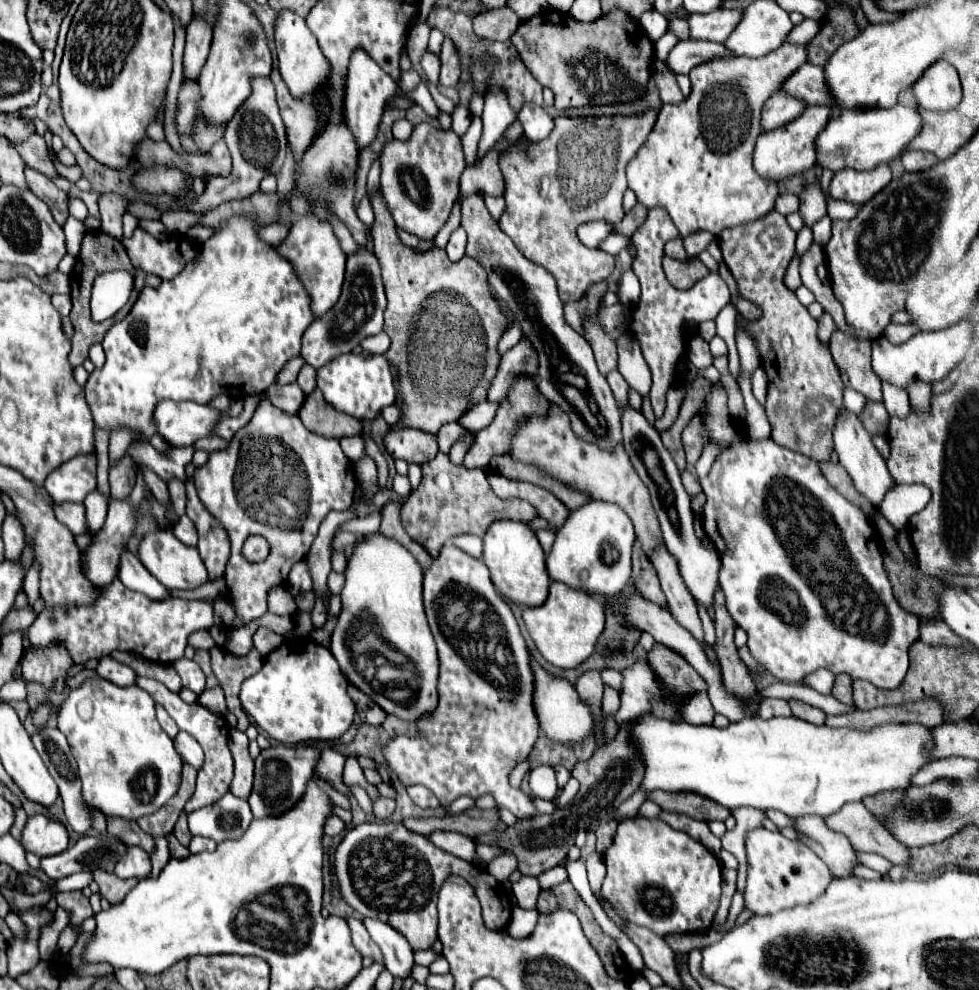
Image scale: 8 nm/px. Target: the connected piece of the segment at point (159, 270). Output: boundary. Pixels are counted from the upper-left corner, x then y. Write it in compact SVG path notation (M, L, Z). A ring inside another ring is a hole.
M137 228L131 238L123 240L123 246L135 268L151 270L161 280L177 276L183 266L199 254L189 238L169 236L167 240L157 240L143 228Z

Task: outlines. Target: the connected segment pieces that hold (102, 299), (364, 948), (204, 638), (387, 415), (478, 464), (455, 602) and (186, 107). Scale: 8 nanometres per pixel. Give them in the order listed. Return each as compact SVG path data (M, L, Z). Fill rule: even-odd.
M105 272L93 284L91 316L95 322L103 322L115 316L129 300L133 278L129 272Z
M345 918L349 928L351 928L351 938L353 938L353 946L363 954L363 956L371 956L375 962L383 962L383 956L379 952L379 948L375 946L375 942L369 938L367 928L363 926L363 922L359 918Z
M199 630L194 632L188 639L188 645L195 649L210 650L216 645L208 630Z
M397 406L385 408L385 410L383 410L383 420L385 420L391 428L395 428L395 426L399 424L399 420L401 420L401 410L399 410Z
M519 376L519 378L511 384L509 394L507 394L505 400L501 402L501 406L499 406L499 410L497 410L493 422L491 422L487 428L483 428L481 432L477 432L475 444L473 444L471 450L467 452L467 456L465 456L465 460L463 460L463 466L467 466L467 468L483 468L483 466L489 464L489 458L491 458L491 456L509 452L509 450L511 450L511 434L515 434L515 426L519 426L519 418L531 418L531 414L547 414L547 406L551 406L551 402L547 402L547 400L541 396L541 392L539 392L535 380L529 378L529 376ZM485 446L489 448L489 454L487 454L487 456L481 452L481 450L485 450Z
M451 542L443 546L439 558L425 570L423 604L441 662L439 706L433 710L435 714L431 718L417 724L417 730L421 732L419 738L395 736L389 744L383 746L383 758L389 770L405 788L413 784L427 786L439 798L441 806L449 806L459 796L477 798L483 794L493 794L499 806L505 807L519 819L534 817L537 812L531 798L521 790L511 788L507 780L509 772L519 762L527 760L539 736L539 720L535 718L535 706L533 706L535 676L531 670L531 660L525 640L519 632L511 608L491 584L487 566L481 560L471 558ZM489 670L503 670L503 676L515 678L515 688L507 692L503 688L493 686Z
M183 82L179 90L177 102L177 132L189 136L191 124L197 120L197 102L199 102L199 86L197 82Z

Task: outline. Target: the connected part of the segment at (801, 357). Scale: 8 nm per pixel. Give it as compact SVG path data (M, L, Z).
M769 212L767 216L747 222L735 228L727 228L719 234L719 248L723 252L723 260L731 270L739 292L743 298L751 300L763 310L763 318L757 322L745 322L747 330L753 334L759 346L761 366L767 372L769 388L767 388L767 418L771 424L771 438L789 450L805 454L817 462L827 462L833 452L833 428L837 422L837 414L843 410L843 382L839 370L831 358L831 352L817 338L817 320L809 316L807 308L797 300L795 292L785 288L783 276L795 254L795 232L789 228L785 216L779 212Z

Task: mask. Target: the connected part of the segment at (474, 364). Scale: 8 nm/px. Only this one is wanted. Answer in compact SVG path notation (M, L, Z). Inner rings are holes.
M379 190L371 196L371 206L375 212L371 234L387 294L385 332L391 338L391 348L385 352L385 358L389 364L395 364L399 368L399 384L405 398L403 404L399 404L399 408L403 410L403 420L399 426L437 434L441 426L455 422L465 410L487 398L487 390L499 366L497 342L503 336L505 316L491 298L487 290L487 274L483 266L475 262L475 258L465 256L461 262L451 262L447 258L447 252L441 248L425 254L415 252L399 240L397 226Z

